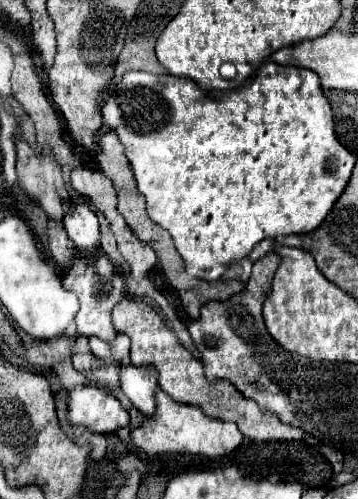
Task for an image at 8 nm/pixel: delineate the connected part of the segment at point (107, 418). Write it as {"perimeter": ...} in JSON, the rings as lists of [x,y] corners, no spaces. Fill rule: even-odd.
{"perimeter":[[[76,386],[68,396],[70,422],[74,426],[84,426],[96,434],[114,434],[130,424],[128,412],[104,388]]]}

